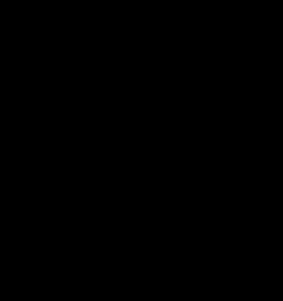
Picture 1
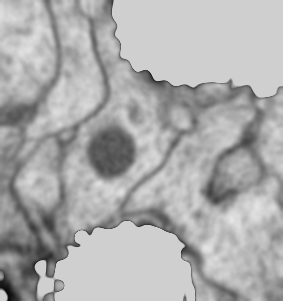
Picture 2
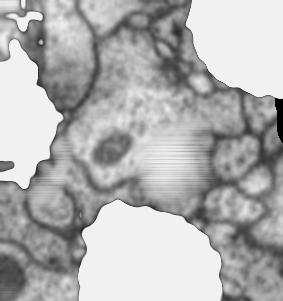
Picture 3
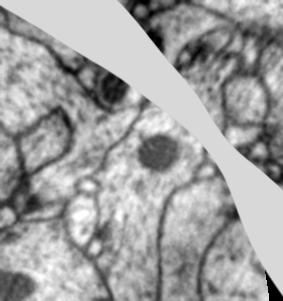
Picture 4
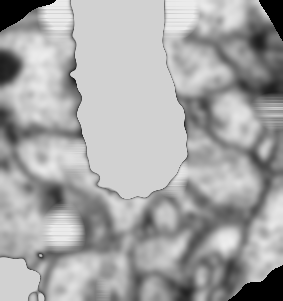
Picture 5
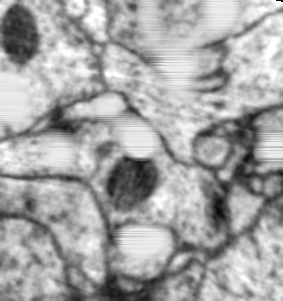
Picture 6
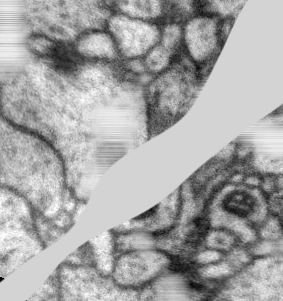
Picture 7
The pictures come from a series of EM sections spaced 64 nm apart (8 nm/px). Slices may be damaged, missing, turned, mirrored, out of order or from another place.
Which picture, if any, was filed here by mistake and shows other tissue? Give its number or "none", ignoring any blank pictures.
none

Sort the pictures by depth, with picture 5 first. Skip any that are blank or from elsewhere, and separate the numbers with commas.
5, 6, 2, 4, 7, 3

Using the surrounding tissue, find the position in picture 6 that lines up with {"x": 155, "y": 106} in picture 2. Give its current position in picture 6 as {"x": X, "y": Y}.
{"x": 98, "y": 125}

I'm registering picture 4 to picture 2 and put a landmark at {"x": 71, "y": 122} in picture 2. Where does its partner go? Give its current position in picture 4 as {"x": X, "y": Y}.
{"x": 200, "y": 185}

